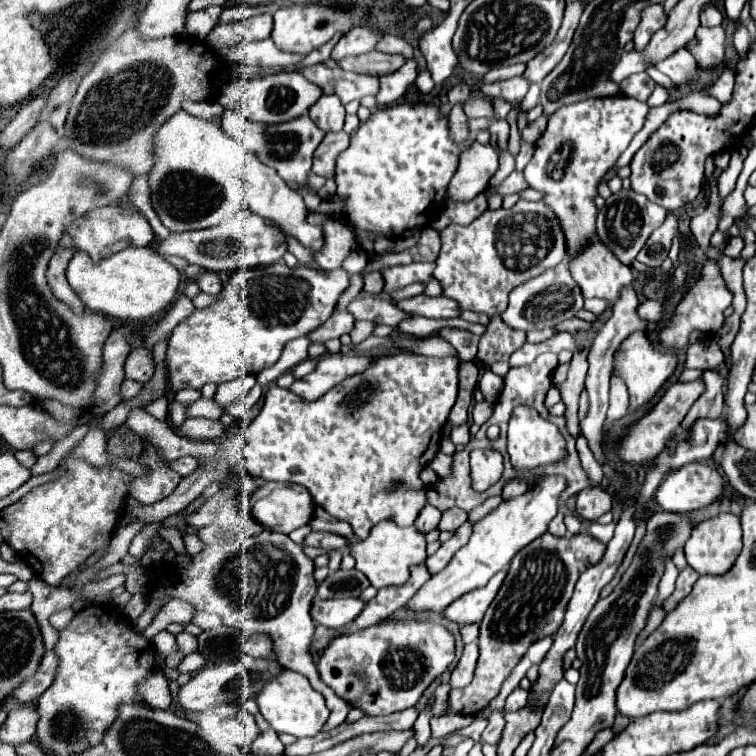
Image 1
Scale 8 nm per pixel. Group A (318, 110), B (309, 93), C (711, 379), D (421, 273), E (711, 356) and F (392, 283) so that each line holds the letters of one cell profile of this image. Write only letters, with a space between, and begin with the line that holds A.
A
B
C
D F
E

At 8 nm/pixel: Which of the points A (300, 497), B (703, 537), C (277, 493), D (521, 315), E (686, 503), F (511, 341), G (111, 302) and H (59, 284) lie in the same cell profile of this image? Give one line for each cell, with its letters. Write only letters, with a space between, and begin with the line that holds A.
A C
B
D
E
F
G
H

